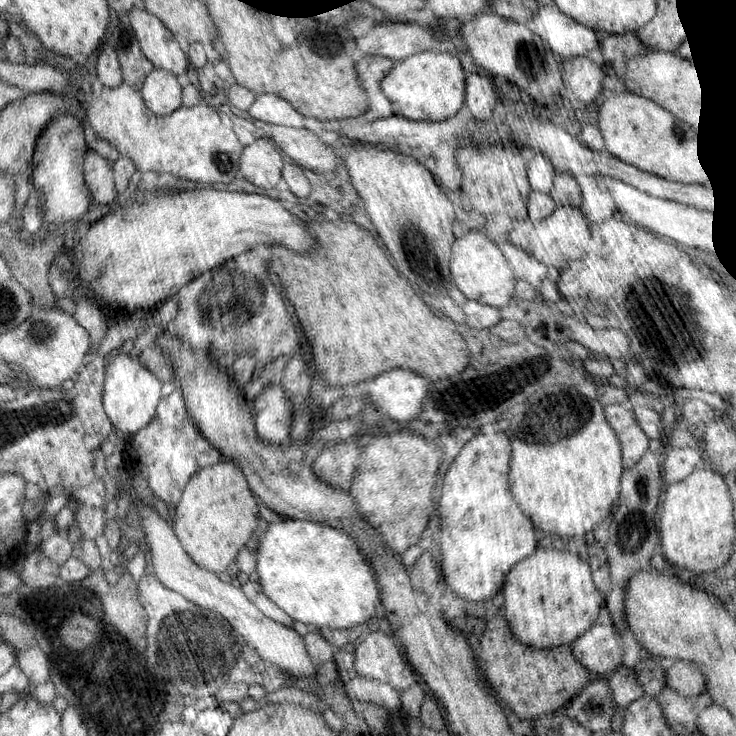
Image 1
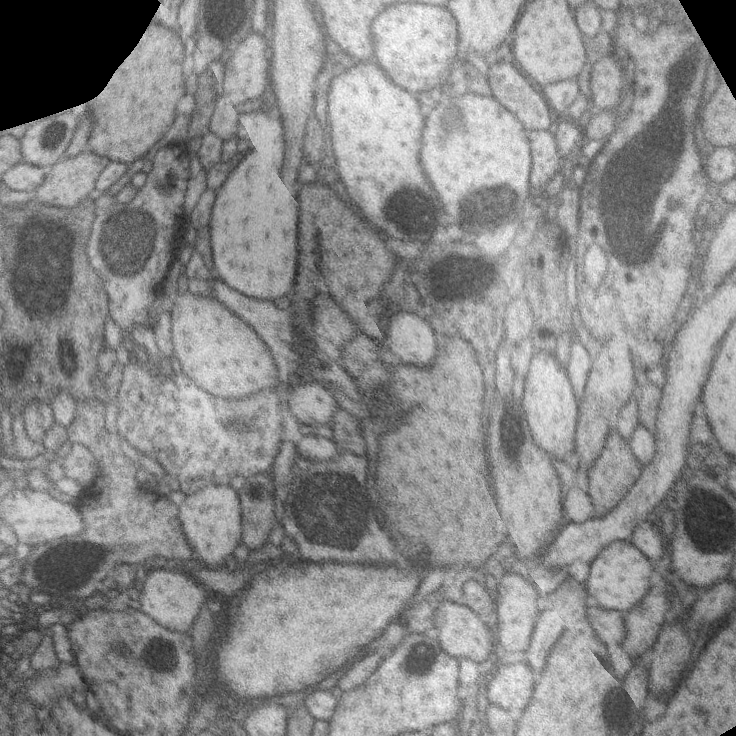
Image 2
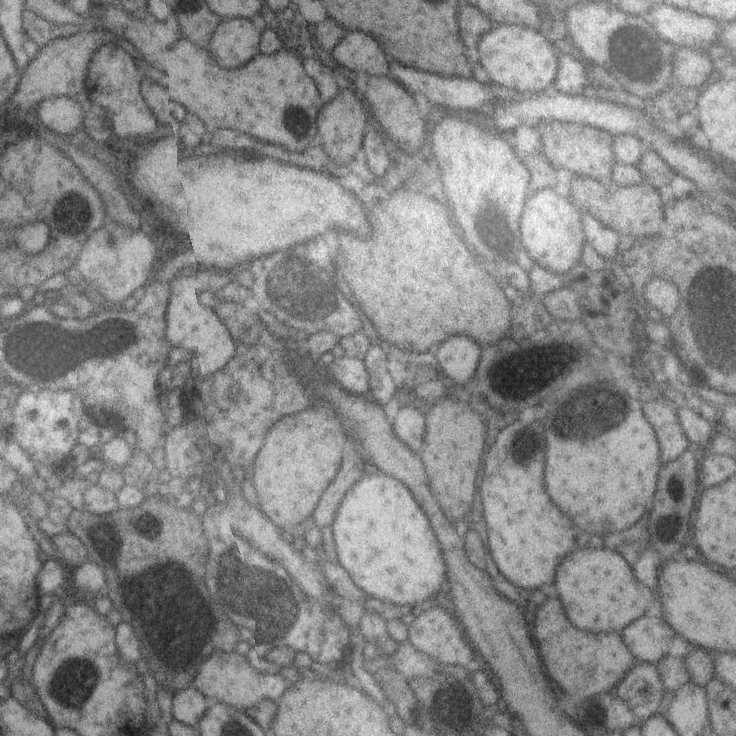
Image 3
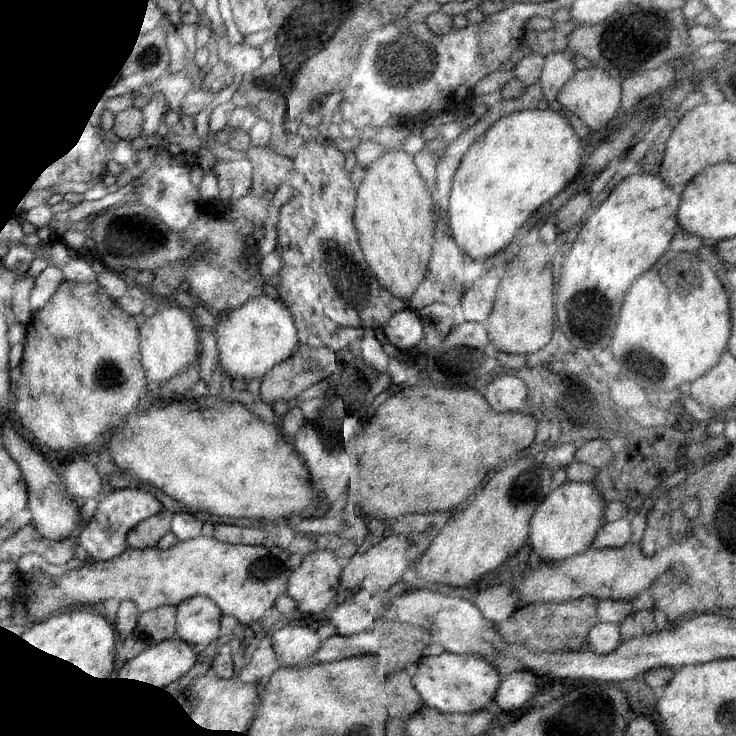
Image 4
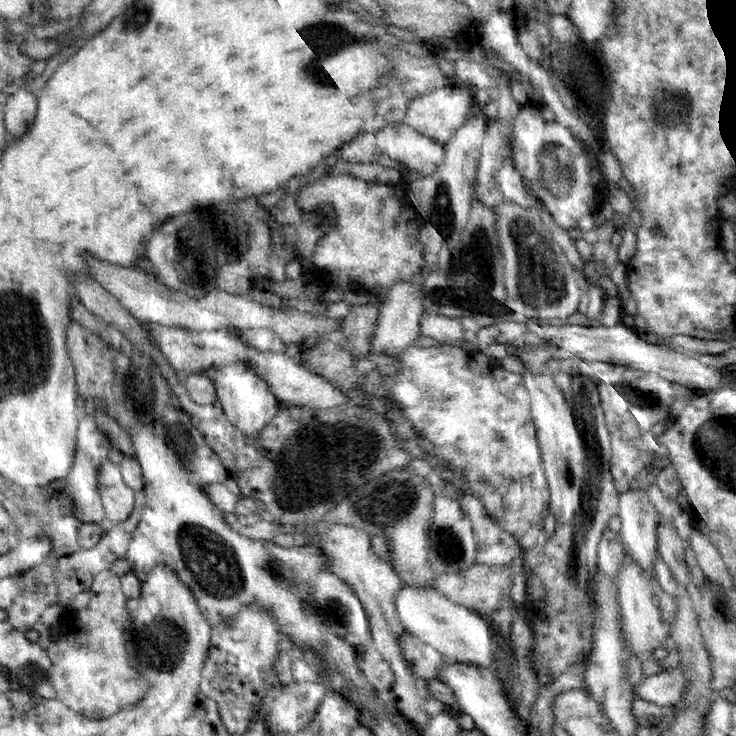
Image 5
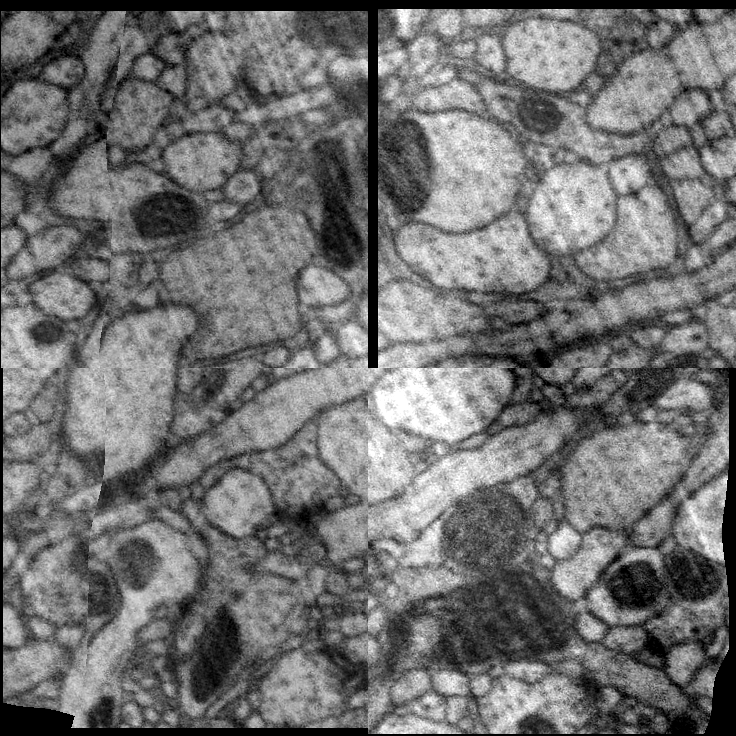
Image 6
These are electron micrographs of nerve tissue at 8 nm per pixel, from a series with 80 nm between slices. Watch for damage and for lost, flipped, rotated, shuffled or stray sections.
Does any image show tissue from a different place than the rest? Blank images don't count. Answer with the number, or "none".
5

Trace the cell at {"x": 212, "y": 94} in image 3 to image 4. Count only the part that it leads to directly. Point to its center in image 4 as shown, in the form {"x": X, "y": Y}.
{"x": 244, "y": 580}

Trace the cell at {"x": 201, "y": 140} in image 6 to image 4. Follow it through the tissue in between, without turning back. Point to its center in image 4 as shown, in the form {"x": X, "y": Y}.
{"x": 568, "y": 519}

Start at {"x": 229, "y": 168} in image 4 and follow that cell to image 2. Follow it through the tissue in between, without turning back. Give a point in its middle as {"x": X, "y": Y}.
{"x": 78, "y": 464}

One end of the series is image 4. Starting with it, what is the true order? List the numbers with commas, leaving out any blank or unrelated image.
4, 2, 3, 1, 6

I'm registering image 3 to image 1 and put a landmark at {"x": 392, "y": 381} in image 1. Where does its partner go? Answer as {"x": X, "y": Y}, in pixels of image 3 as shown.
{"x": 450, "y": 354}

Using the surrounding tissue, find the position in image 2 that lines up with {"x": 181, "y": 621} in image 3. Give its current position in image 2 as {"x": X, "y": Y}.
{"x": 47, "y": 241}

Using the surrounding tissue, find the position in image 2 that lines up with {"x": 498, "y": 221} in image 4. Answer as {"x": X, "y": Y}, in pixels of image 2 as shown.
{"x": 277, "y": 251}

